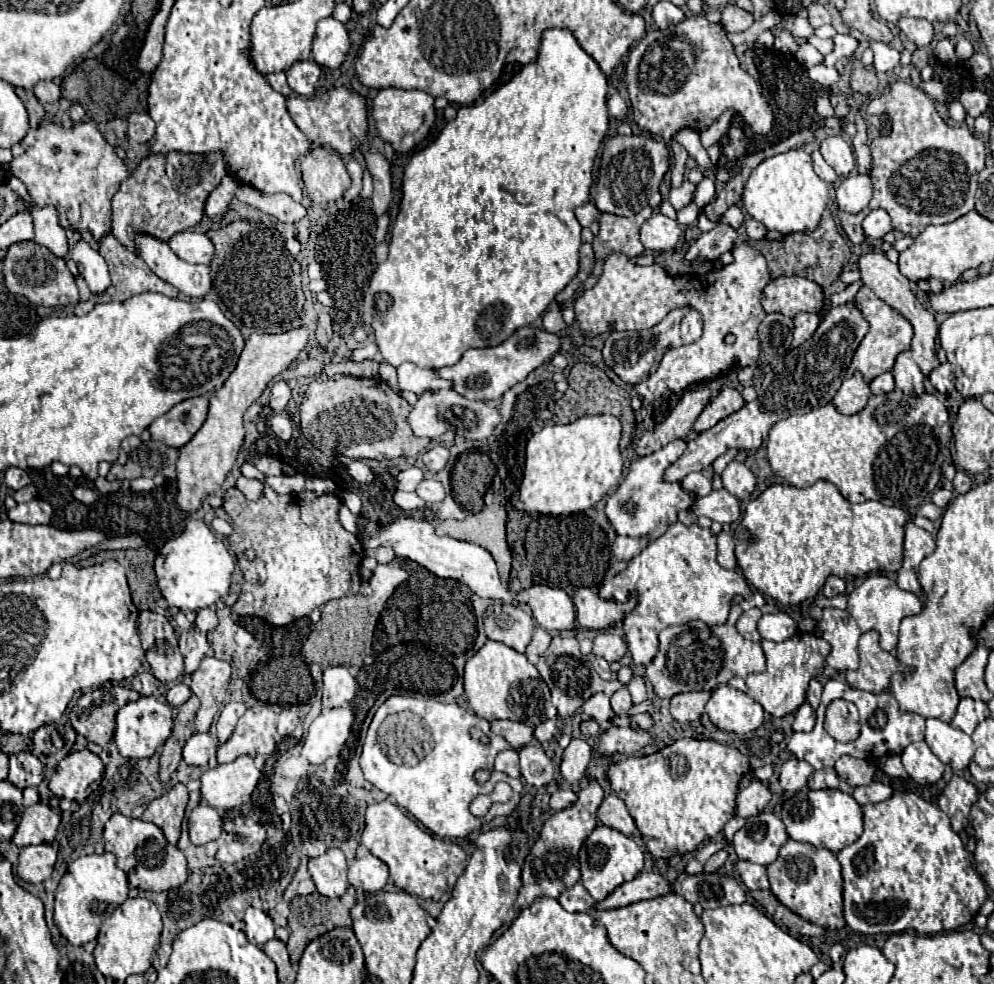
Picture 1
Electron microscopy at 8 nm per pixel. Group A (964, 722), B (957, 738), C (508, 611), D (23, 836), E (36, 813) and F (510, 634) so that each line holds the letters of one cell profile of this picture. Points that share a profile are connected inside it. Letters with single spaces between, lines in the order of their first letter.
A
B
C F
D E

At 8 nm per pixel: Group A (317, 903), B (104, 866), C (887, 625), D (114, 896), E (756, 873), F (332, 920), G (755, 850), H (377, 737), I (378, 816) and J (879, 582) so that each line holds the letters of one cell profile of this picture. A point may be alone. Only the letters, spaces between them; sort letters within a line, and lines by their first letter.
A F
B D
C J
E
G
H
I

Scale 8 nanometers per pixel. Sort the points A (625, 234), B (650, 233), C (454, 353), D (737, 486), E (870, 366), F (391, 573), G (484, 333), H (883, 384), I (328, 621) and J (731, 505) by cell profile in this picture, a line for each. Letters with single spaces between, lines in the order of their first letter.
A
B
C G
D
E
F I
H
J

